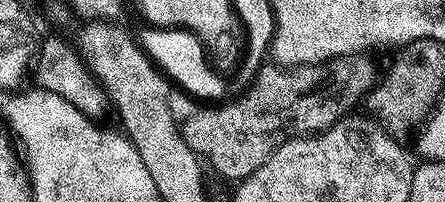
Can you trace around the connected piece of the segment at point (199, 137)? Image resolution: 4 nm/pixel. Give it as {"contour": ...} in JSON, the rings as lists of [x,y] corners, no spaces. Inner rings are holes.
{"contour":[[[367,54],[338,56],[320,64],[260,63],[255,79],[246,85],[247,92],[241,93],[236,100],[220,103],[220,108],[199,108],[188,114],[187,121],[181,124],[185,142],[210,171],[212,168],[217,175],[232,182],[244,180],[287,140],[296,136],[314,136],[344,119],[346,112],[343,111],[360,98],[375,78],[375,64],[369,57]]]}

